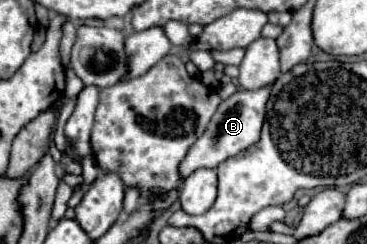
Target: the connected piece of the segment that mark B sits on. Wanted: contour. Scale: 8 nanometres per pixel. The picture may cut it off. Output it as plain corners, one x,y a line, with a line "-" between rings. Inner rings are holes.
261,87
255,91
237,91
235,95
231,95
229,99
225,99
217,113
213,115
207,131
197,139
197,143
191,147
191,151
187,153
187,157
183,159
183,163
179,165
179,171
183,177
191,175
195,169
199,167
217,167
219,163
223,163
225,159
229,159
231,155
237,155
239,151
245,151
247,147
255,145
259,141
259,133
261,133
261,125
265,119
265,105
269,99
271,87

